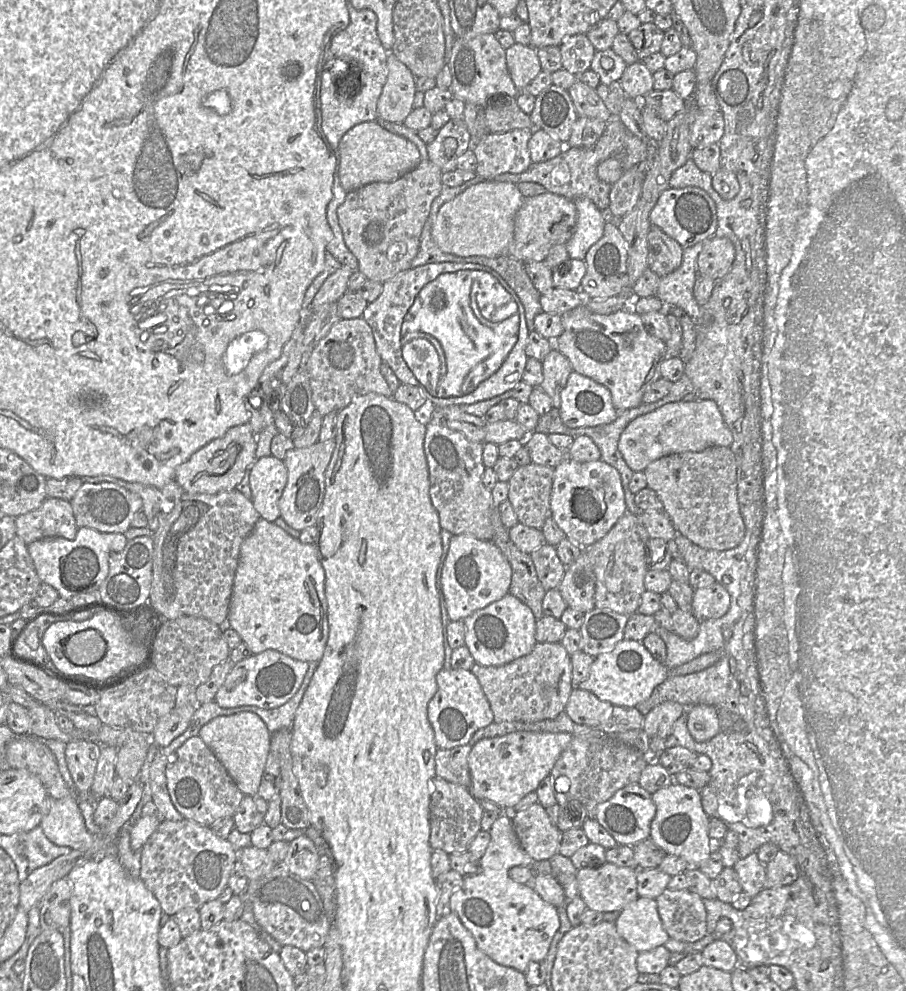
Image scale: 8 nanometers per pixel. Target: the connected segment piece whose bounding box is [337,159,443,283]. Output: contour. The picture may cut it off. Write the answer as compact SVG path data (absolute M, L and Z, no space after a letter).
M421 160L416 168L399 177L398 179L391 182L374 182L367 184L359 189L353 190L347 193L345 201L338 207L337 216L338 221L343 232L344 242L347 248L355 256L358 261L358 270L366 276L368 280L384 283L390 278L397 275L399 272L405 271L411 268L411 262L418 253L420 246L420 237L424 224L429 216L432 202L436 197L439 196L443 188L442 184L442 171L441 169L432 163L430 160Z

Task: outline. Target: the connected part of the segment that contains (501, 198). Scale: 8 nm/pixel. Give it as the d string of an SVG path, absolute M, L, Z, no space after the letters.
M487 180L473 185L440 207L432 225L432 238L440 250L460 257L509 255L515 216L524 200L511 182Z

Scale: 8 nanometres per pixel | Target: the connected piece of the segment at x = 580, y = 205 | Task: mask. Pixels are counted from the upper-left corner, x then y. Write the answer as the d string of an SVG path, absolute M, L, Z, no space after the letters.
M588 198L574 200L577 220L571 239L565 244L571 259L584 260L588 250L604 233L604 213Z

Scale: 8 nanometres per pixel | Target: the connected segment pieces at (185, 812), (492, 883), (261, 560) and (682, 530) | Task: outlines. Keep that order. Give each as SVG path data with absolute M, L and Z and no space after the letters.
M199 735L189 738L177 749L176 760L174 762L169 762L166 767L166 778L168 792L177 811L185 819L193 820L206 826L211 826L222 818L229 816L233 817L244 797L244 794L238 789L225 767L220 763Z
M499 816L489 830L491 840L485 854L479 860L479 873L465 875L463 884L452 894L447 911L452 911L473 935L477 947L496 963L525 973L530 962L542 962L560 927L558 909L544 901L530 884L513 881L508 871L513 866L532 867L535 861L519 844L513 822L507 816Z
M260 518L240 547L240 556L232 585L232 594L227 618L230 622L230 628L239 634L242 642L247 645L253 654L259 654L267 649L272 649L296 660L308 663L319 662L324 654L326 642L328 640L328 607L325 597L325 571L317 558L315 543L302 544L298 539L291 537L275 523Z
M730 447L669 454L650 463L643 472L647 488L659 497L677 534L714 551L728 551L741 543L745 526L737 498L736 459Z

